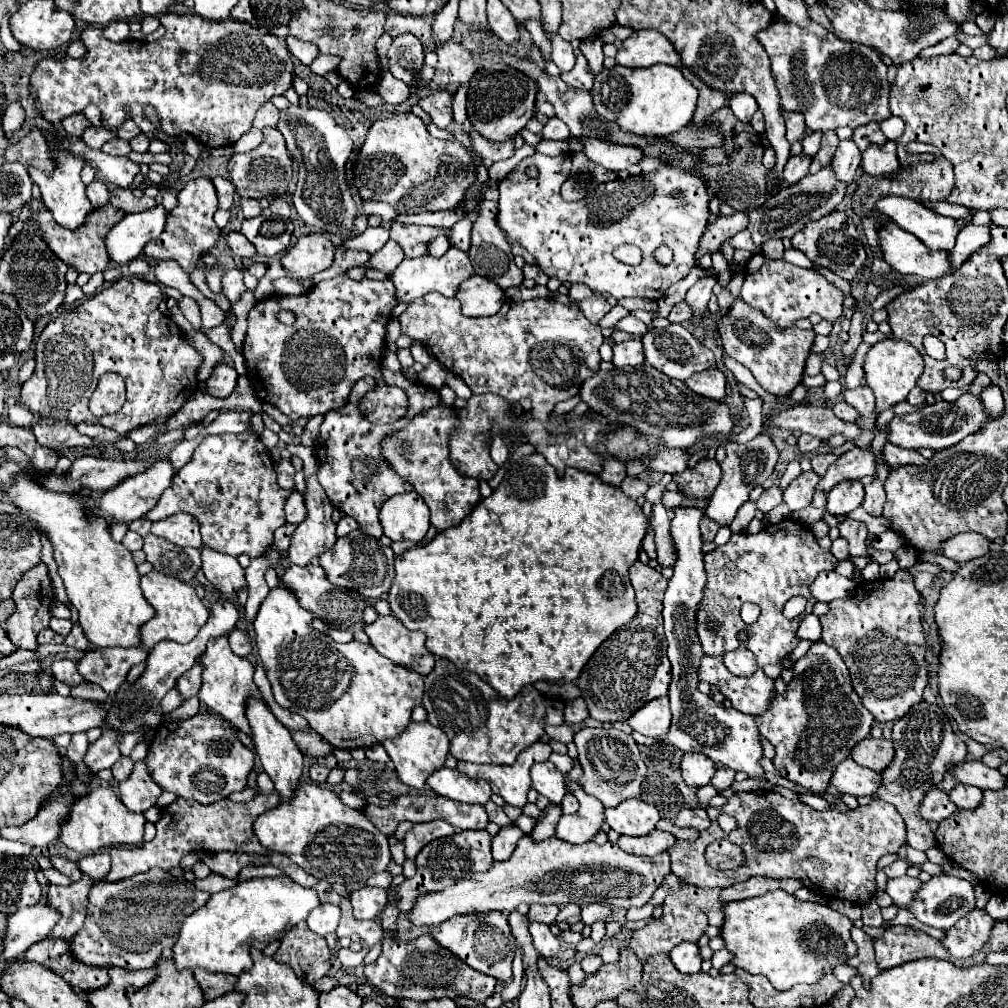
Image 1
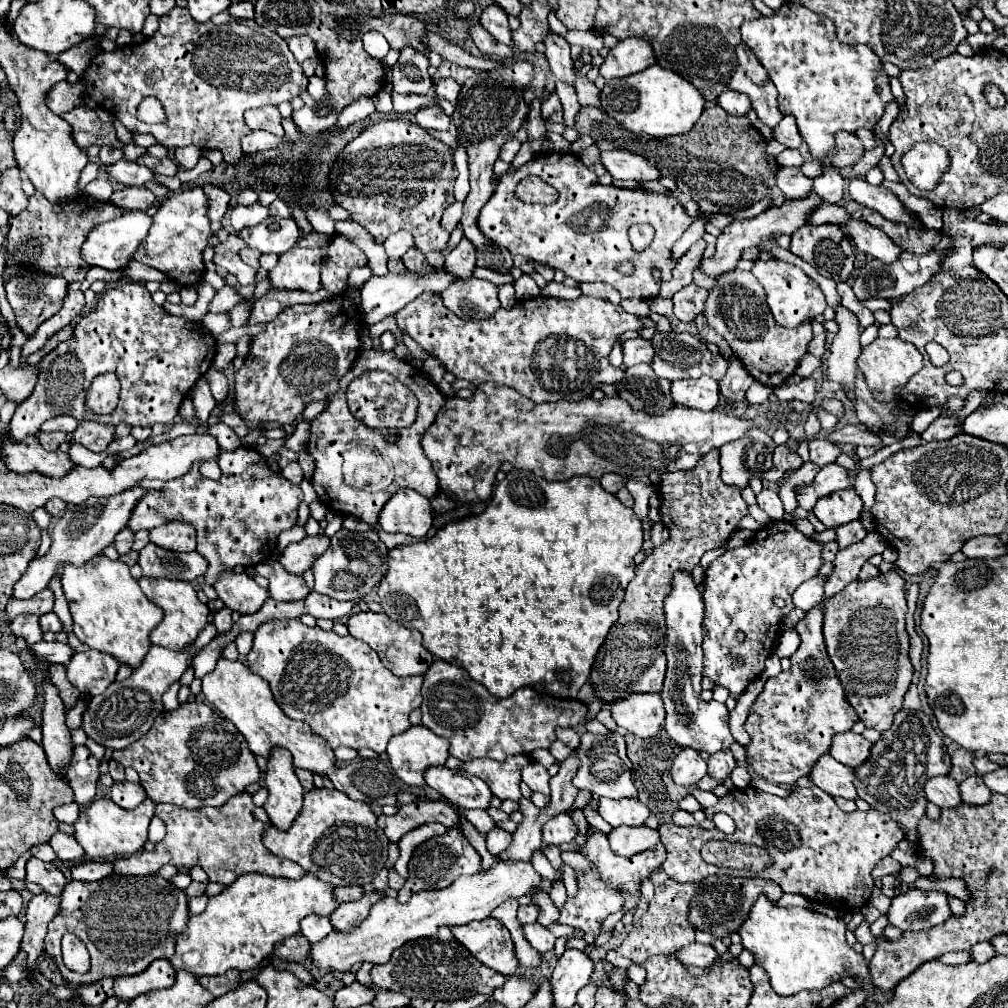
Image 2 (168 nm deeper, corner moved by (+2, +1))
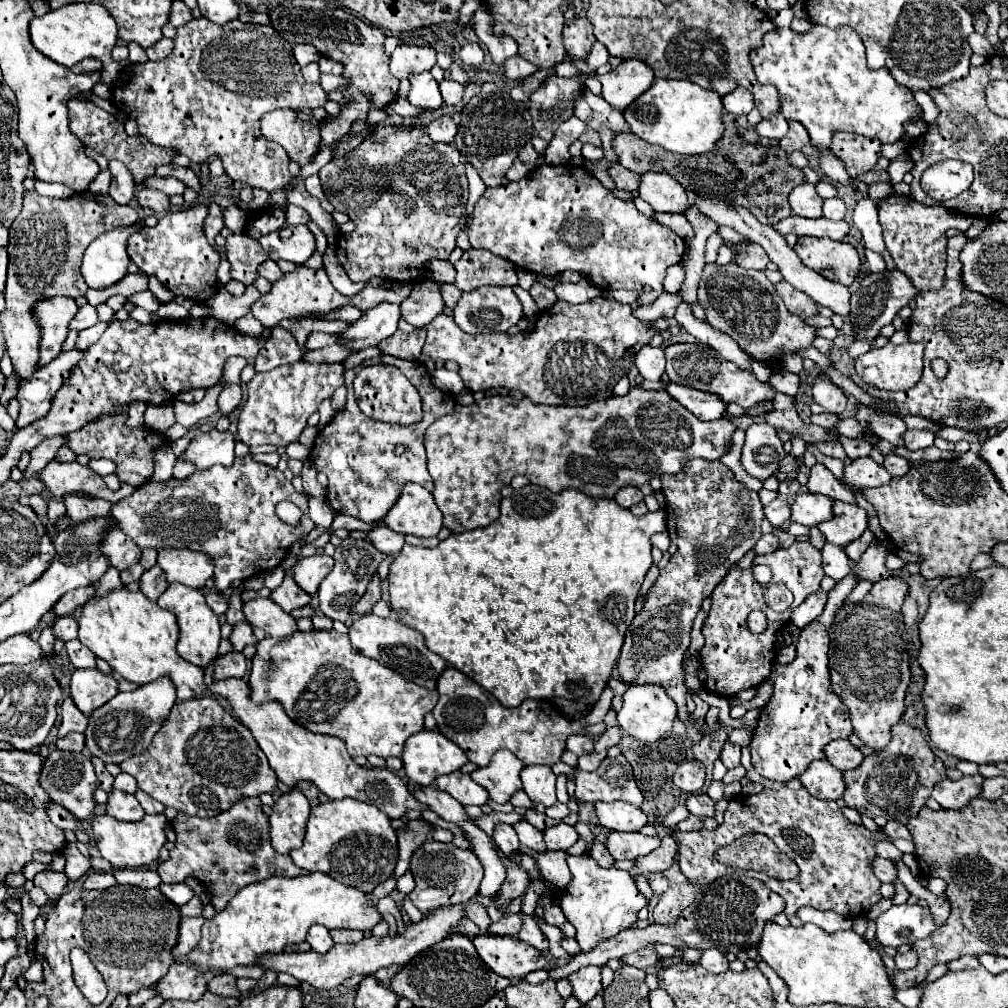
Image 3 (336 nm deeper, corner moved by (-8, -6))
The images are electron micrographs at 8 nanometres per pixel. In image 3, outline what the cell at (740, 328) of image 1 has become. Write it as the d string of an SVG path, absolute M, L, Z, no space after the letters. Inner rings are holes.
M734 262L726 266L706 264L698 286L698 300L712 328L732 336L750 358L764 362L776 372L782 370L782 360L786 356L796 354L802 346L810 348L816 338L814 326L798 320L798 316L790 316L764 272L746 270Z

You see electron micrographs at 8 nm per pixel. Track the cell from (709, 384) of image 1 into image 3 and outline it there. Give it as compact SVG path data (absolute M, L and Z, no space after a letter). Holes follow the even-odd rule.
M670 384L666 392L700 420L718 420L726 412L726 404L722 402L718 394L702 392L702 390L694 390L688 386L678 386L678 384Z

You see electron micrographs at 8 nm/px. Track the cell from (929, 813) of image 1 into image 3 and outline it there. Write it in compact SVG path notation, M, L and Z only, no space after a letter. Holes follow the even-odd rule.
M964 776L962 780L940 780L932 788L932 798L946 810L962 810L972 798L980 794L982 776Z

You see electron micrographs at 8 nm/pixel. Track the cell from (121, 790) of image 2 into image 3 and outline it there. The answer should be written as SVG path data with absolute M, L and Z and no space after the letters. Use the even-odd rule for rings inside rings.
M120 790L110 792L106 812L118 820L124 820L124 822L138 822L146 814L134 794L126 794Z

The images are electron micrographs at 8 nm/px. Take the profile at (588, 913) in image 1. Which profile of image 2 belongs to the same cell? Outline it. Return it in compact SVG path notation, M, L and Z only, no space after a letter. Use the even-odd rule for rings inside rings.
M570 851L570 853L562 853L562 861L568 863L574 873L576 873L576 881L578 881L578 893L574 897L568 897L562 911L560 911L560 923L566 923L566 925L572 925L574 929L580 929L584 933L592 933L592 935L598 935L600 933L600 927L602 927L602 921L610 915L610 913L616 913L622 909L626 897L620 889L612 889L610 885L606 885L600 877L600 873L596 873L596 867L588 861L588 857L584 857L582 853L576 853L576 851Z

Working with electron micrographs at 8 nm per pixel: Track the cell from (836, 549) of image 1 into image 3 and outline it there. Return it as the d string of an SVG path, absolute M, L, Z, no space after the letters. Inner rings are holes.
M826 544L822 548L822 568L830 578L842 580L842 576L846 576L846 572L850 572L852 562L846 556L844 548L838 548L834 544Z

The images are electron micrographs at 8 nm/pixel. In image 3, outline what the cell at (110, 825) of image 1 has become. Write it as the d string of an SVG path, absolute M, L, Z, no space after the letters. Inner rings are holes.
M98 814L92 820L94 842L114 870L118 868L142 868L152 864L158 858L160 848L166 844L164 836L166 816L164 814L146 814L140 822L120 822L108 814Z

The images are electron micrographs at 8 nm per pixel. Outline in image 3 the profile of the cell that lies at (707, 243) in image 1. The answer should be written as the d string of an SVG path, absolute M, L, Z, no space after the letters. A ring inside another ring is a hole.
M680 292L664 294L664 296L660 296L654 304L638 306L638 308L634 310L634 316L640 318L640 320L658 320L658 318L670 320L680 304L682 304L682 294L680 294Z

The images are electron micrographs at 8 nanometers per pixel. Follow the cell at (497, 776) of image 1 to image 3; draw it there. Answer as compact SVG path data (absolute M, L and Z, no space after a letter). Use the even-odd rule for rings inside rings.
M498 750L488 766L478 768L470 776L474 782L478 782L488 790L494 802L506 804L514 792L522 790L522 780L520 780L522 768L524 764L512 752Z

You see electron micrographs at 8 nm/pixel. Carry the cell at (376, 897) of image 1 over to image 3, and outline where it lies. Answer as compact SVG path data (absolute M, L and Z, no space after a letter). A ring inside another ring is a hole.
M330 930L334 942L360 942L364 938L362 930Z

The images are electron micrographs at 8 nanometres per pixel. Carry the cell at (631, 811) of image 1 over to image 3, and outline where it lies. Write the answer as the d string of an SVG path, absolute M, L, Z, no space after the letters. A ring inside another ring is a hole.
M598 802L596 814L604 828L616 832L638 832L642 826L648 824L648 816L626 802Z

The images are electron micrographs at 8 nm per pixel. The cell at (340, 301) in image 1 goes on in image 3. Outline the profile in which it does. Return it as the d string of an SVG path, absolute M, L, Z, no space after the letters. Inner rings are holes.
M298 360L292 366L278 366L270 372L256 372L248 382L248 398L238 418L238 436L248 446L272 444L286 446L298 440L310 414L322 400L330 398L338 386L344 386L344 362L308 362Z

